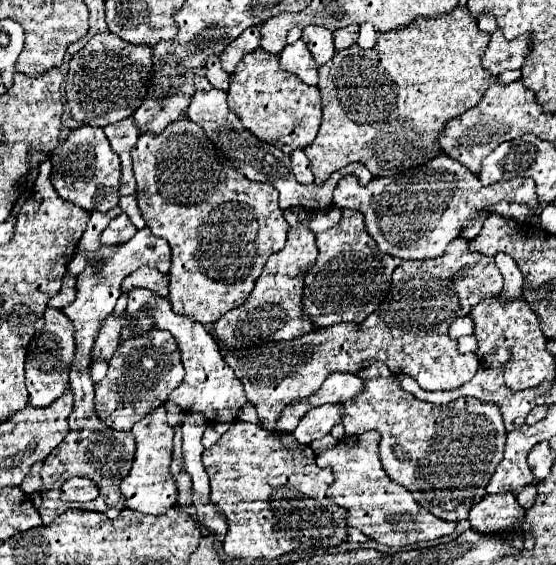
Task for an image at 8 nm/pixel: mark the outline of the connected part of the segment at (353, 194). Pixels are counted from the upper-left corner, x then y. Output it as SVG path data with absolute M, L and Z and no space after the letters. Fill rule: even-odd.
M441 153L427 165L409 169L405 175L379 177L361 187L355 177L343 177L333 193L333 205L345 209L359 209L365 215L367 231L375 239L377 247L405 261L423 261L439 257L445 247L459 237L463 223L475 211L489 209L499 201L525 203L533 211L537 209L535 183L525 177L511 181L499 181L483 187L479 177L473 175L459 161Z

